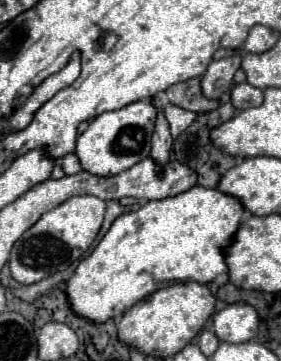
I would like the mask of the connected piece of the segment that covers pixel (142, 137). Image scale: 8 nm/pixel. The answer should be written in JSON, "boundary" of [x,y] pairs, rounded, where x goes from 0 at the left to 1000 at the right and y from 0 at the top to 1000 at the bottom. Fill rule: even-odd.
{"boundary":[[[488,277],[423,305],[352,316],[338,332],[317,338],[317,355],[274,382],[267,427],[288,449],[288,465],[338,488],[409,488],[523,438],[537,421],[552,321],[559,310],[530,277]]]}

